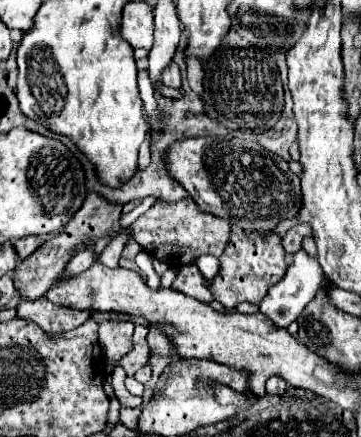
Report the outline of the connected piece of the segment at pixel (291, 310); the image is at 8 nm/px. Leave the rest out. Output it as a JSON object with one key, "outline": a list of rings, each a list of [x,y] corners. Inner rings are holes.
{"outline":[[[304,250],[296,252],[294,254],[294,264],[288,268],[286,276],[268,290],[266,298],[262,298],[260,312],[266,318],[270,318],[274,322],[274,326],[288,328],[302,314],[302,310],[306,308],[306,304],[314,298],[314,294],[320,288],[322,280],[324,280],[324,274],[322,274],[322,268],[318,266],[318,262],[314,258],[310,258]]]}

